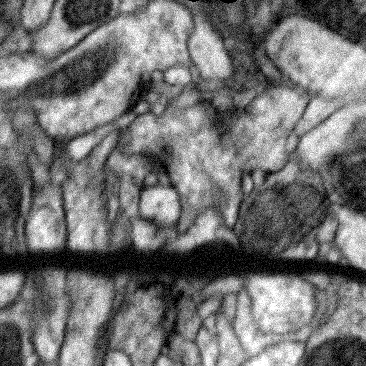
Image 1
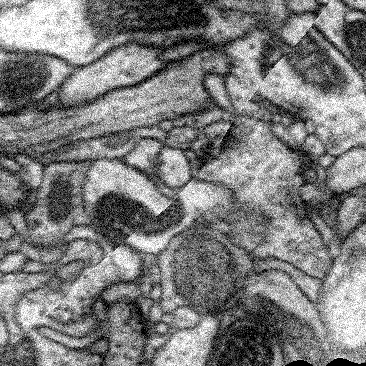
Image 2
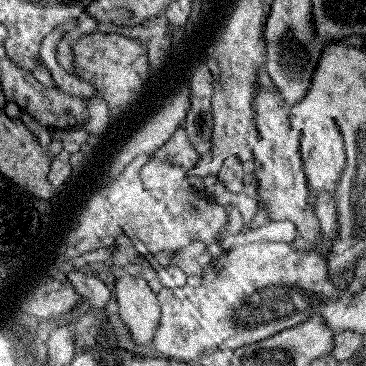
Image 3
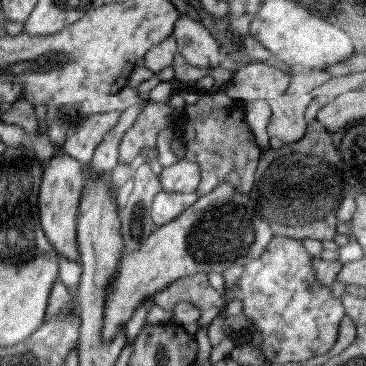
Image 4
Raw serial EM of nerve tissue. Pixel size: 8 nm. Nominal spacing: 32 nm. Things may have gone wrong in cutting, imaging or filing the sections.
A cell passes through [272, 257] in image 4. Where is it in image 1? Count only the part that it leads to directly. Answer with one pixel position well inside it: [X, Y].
[282, 300]

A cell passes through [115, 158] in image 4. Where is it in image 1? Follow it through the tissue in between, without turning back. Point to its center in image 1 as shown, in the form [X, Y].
[98, 159]

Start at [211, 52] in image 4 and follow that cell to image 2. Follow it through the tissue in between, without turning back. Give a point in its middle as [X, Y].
[355, 168]

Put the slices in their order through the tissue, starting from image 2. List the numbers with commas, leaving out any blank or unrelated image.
2, 3, 1, 4

